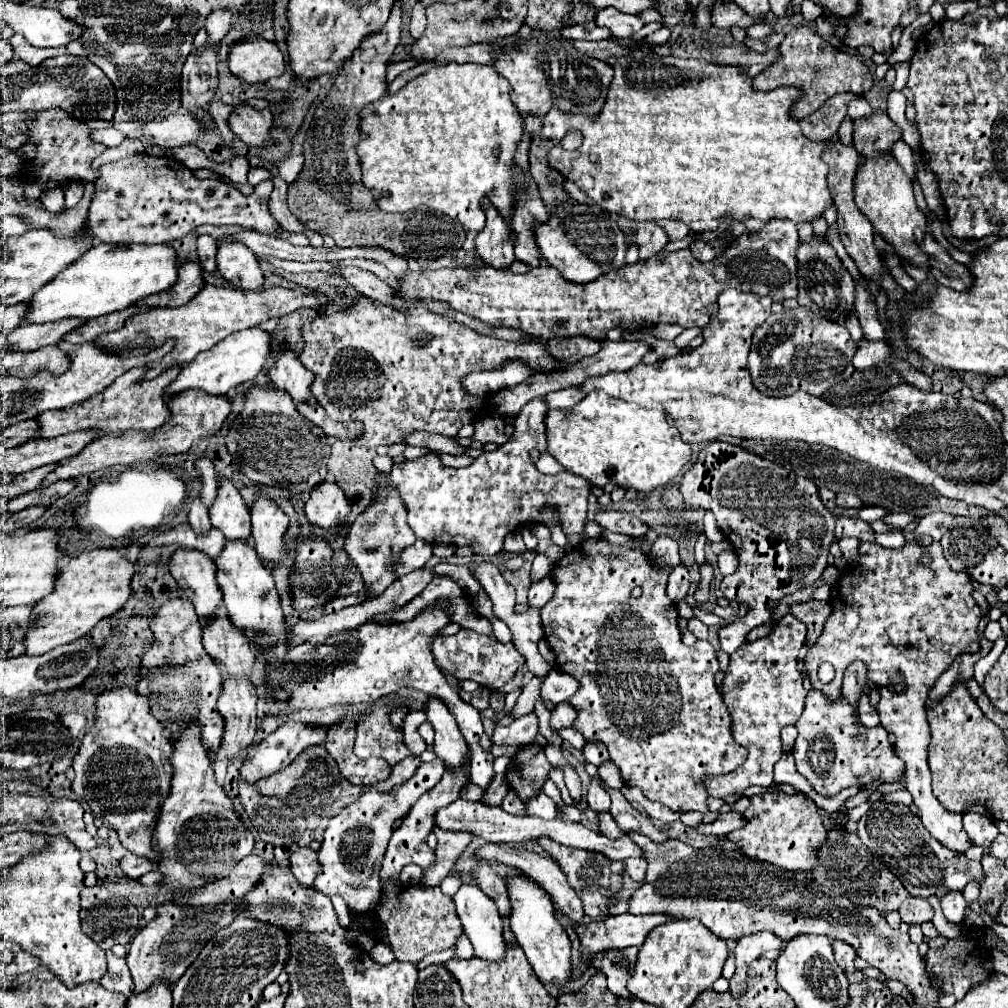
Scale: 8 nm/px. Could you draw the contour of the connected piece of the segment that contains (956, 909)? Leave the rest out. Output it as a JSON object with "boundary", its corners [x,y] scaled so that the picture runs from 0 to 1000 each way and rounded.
{"boundary":[[[953,884],[938,886],[938,890],[934,890],[936,908],[938,908],[943,916],[953,916],[953,914],[955,914],[957,900],[959,900],[959,894],[957,894],[957,890],[955,890]]]}

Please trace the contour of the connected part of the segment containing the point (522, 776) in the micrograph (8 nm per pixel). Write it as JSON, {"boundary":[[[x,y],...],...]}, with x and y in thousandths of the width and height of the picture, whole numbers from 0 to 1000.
{"boundary":[[[527,737],[519,739],[513,745],[513,749],[505,757],[501,771],[505,775],[505,781],[509,781],[519,795],[523,795],[539,783],[539,777],[545,771],[547,761],[549,759],[543,755],[539,741]]]}

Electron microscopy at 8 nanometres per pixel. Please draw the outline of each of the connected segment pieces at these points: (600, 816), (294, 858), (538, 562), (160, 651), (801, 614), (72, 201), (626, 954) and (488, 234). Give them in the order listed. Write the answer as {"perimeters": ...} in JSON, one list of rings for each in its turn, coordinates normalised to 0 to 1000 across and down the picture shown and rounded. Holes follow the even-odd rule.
{"perimeters":[[[[604,805],[592,807],[592,814],[594,814],[594,824],[596,824],[600,830],[604,830],[604,832],[614,832],[614,830],[620,828],[620,826],[612,820],[612,816],[610,816],[610,813],[608,813],[608,809],[606,809]]],[[[299,840],[299,842],[295,842],[295,844],[287,850],[287,856],[289,856],[291,868],[295,870],[295,874],[297,874],[299,878],[311,878],[314,866],[318,864],[318,856],[316,856],[314,844],[311,844],[309,840]]],[[[533,549],[531,557],[529,557],[529,563],[527,563],[527,578],[537,576],[547,564],[549,564],[549,559],[541,551]]],[[[168,596],[164,598],[152,612],[150,624],[154,628],[154,640],[142,650],[140,664],[158,664],[158,662],[178,662],[186,656],[209,654],[199,640],[199,616],[188,596]],[[189,646],[189,648],[188,648]],[[191,646],[199,646],[201,649],[191,649]]],[[[805,594],[805,596],[799,596],[799,598],[785,602],[785,608],[793,616],[797,616],[803,624],[801,626],[801,640],[807,640],[811,636],[811,632],[814,630],[820,612],[826,608],[824,602],[826,600],[822,600],[822,596],[811,596],[811,594]]],[[[72,181],[64,188],[63,189],[63,196],[64,196],[64,205],[71,206],[73,205],[80,197],[83,191],[83,182],[80,181]]],[[[632,939],[624,941],[606,941],[602,945],[590,945],[586,949],[586,957],[600,965],[604,971],[604,983],[610,985],[612,989],[626,989],[622,983],[622,973],[626,969],[626,963],[630,961],[632,955]]],[[[477,199],[477,203],[483,211],[481,227],[471,235],[471,249],[477,259],[477,265],[489,265],[493,269],[505,267],[505,263],[511,259],[505,227],[485,199]]]]}

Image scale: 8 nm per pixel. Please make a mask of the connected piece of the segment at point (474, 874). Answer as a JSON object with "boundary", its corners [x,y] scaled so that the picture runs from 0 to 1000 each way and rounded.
{"boundary":[[[471,856],[465,870],[485,892],[491,894],[497,910],[503,912],[507,902],[503,874],[505,870],[523,870],[523,868],[517,862],[501,856]]]}

